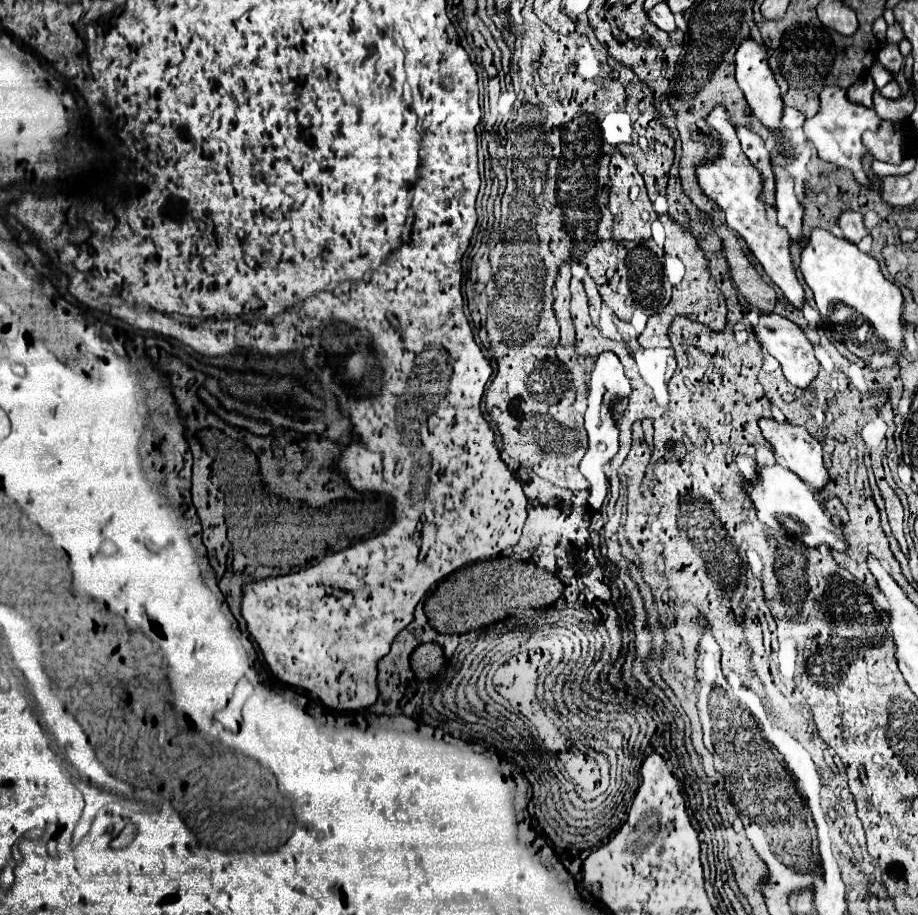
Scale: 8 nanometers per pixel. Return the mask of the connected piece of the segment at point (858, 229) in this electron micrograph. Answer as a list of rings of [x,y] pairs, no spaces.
[[[850,209],[840,211],[840,215],[838,215],[838,227],[842,229],[844,239],[848,239],[852,243],[858,243],[866,235],[864,225],[862,225],[862,215],[856,213],[856,211],[850,211]]]

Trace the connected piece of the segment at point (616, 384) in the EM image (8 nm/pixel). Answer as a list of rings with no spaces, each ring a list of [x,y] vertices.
[[[604,351],[598,355],[594,371],[592,371],[592,381],[590,381],[590,393],[588,393],[588,409],[584,415],[584,429],[588,433],[588,449],[586,455],[580,461],[580,473],[590,481],[590,497],[588,497],[588,505],[596,511],[600,509],[606,493],[608,493],[608,481],[606,475],[602,471],[602,465],[606,461],[610,461],[616,451],[618,451],[618,425],[614,423],[612,415],[610,415],[610,401],[612,399],[622,399],[630,395],[630,383],[624,375],[624,367],[620,363],[620,359],[612,353],[612,351]]]

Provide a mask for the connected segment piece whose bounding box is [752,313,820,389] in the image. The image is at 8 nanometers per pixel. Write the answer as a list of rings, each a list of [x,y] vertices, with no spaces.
[[[764,313],[764,315],[760,315],[760,321],[758,321],[758,325],[756,325],[752,331],[754,331],[758,343],[762,345],[762,349],[768,351],[774,359],[780,361],[782,371],[784,371],[784,377],[786,377],[792,385],[804,389],[804,387],[808,387],[808,385],[812,383],[812,379],[816,377],[816,373],[818,373],[818,369],[820,369],[820,363],[818,363],[818,359],[814,357],[814,347],[812,347],[812,343],[806,339],[806,335],[804,335],[792,321],[788,321],[788,319],[782,317],[782,315],[766,315],[766,313]]]

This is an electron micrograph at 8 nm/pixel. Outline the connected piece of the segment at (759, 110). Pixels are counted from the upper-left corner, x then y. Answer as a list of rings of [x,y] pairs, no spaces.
[[[746,39],[742,41],[742,45],[738,47],[736,55],[734,55],[734,63],[736,63],[736,81],[742,89],[742,93],[746,95],[746,101],[750,105],[750,109],[754,111],[754,115],[772,131],[778,129],[778,121],[782,117],[782,99],[780,99],[780,89],[774,81],[774,75],[768,67],[766,61],[766,47],[754,39]]]

